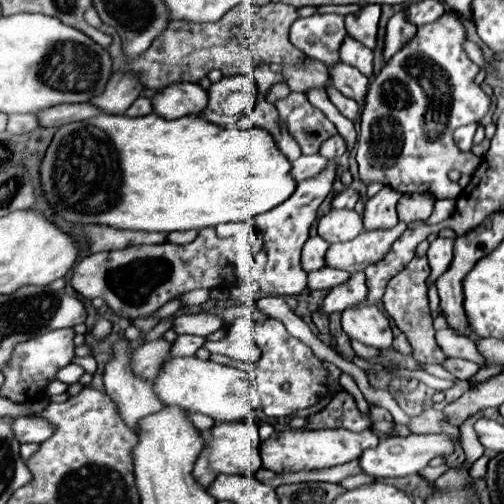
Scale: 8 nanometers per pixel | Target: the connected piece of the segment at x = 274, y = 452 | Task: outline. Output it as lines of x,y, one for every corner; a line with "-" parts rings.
284,429
276,431
272,437
262,441
262,463
266,469
276,473
286,471
304,471
304,469
324,469
342,465
354,459
360,459
360,455
368,447
376,447
380,437
368,429
362,433
352,433
348,429

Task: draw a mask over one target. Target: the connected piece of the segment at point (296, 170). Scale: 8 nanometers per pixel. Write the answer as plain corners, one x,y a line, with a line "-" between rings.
310,155
310,157
300,157
292,163
292,177
294,181
302,181
302,179
310,179
316,177
320,171
324,171
324,167
328,165
328,159
324,159
322,155

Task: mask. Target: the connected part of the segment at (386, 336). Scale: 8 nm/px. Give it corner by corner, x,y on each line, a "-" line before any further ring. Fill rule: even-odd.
378,307
346,309
342,313
342,329
350,339
376,349
392,347
392,329
388,317

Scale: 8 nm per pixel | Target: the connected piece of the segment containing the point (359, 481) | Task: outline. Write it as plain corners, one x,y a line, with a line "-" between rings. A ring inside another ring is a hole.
365,474
355,475
347,477
342,480
340,484
347,490
351,490
357,487
360,487
363,484
372,482
373,479

